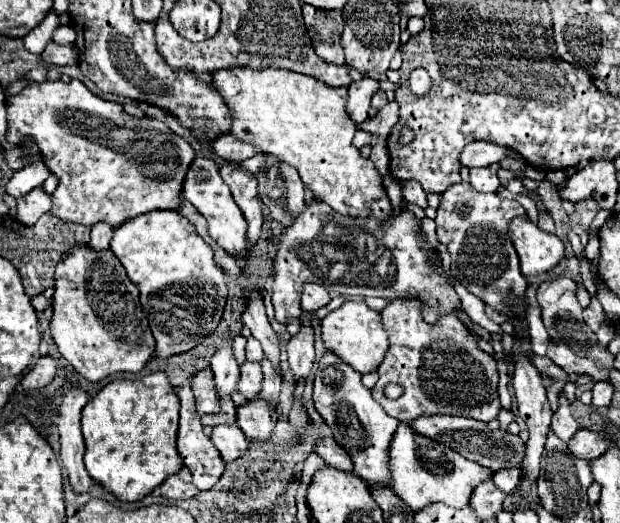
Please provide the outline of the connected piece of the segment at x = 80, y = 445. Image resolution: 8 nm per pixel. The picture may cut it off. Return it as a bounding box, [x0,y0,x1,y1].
[60,388,92,492]

